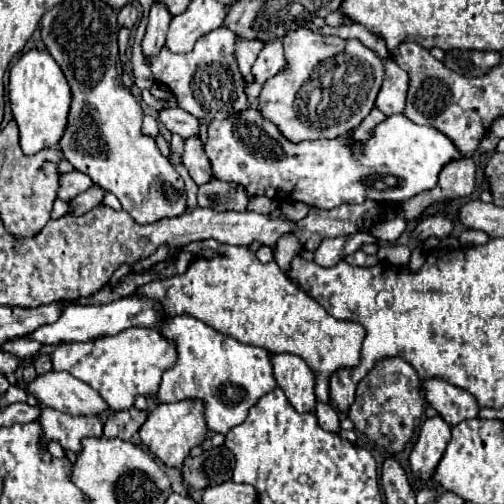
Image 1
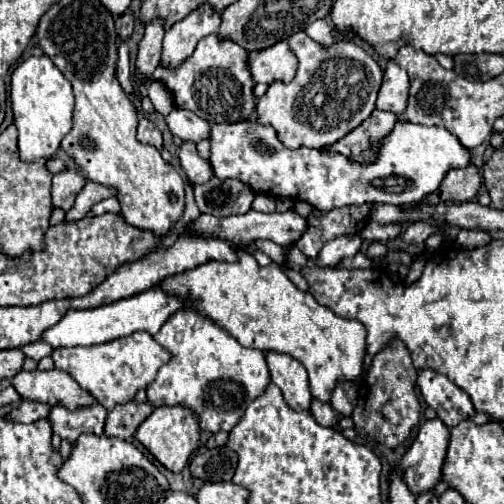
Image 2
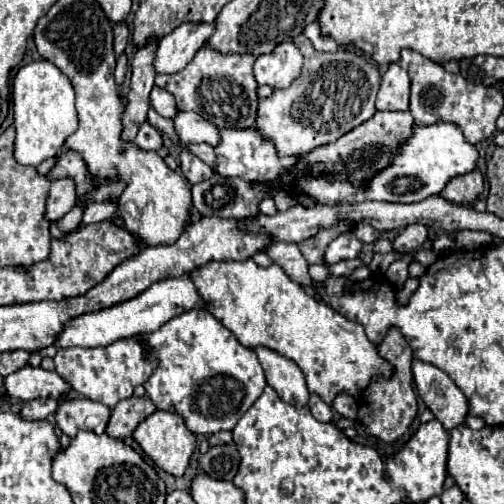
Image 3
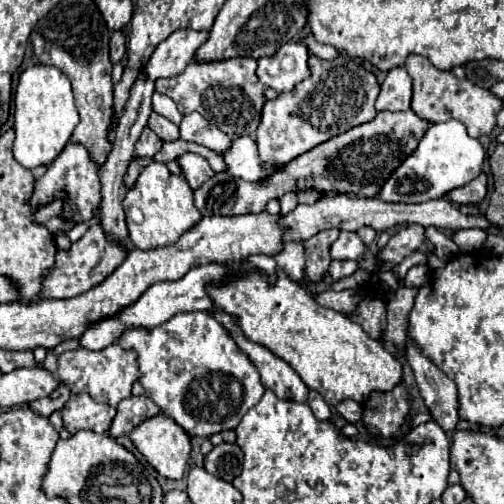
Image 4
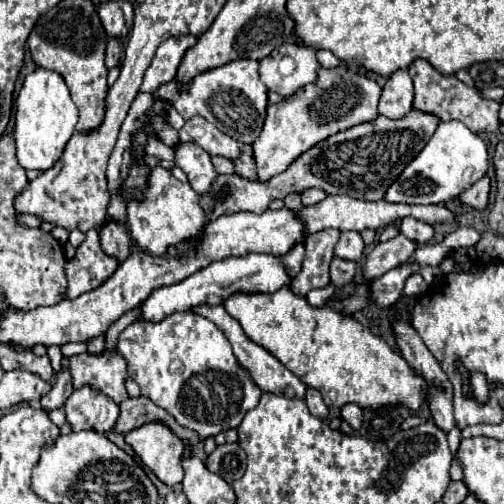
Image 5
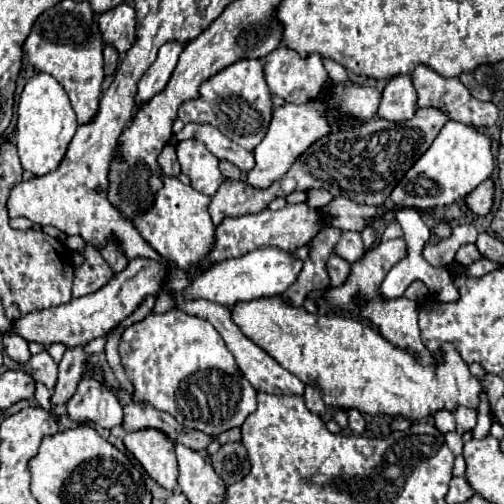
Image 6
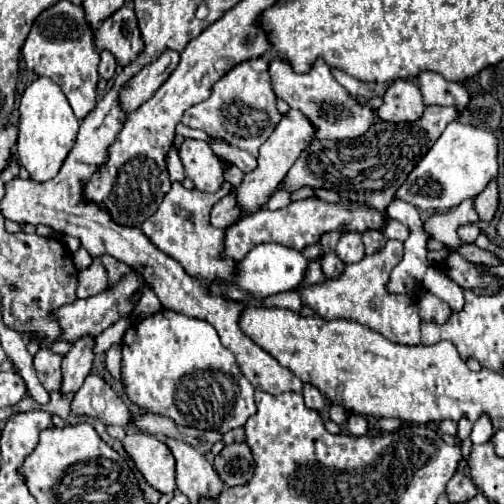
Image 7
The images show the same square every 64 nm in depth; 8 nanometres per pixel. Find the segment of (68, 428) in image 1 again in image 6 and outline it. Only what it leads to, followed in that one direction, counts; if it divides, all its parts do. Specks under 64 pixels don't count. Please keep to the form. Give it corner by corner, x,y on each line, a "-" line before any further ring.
82,378
76,394
68,400
68,416
74,422
90,420
102,428
120,426
124,420
124,408
114,392
104,388
94,378

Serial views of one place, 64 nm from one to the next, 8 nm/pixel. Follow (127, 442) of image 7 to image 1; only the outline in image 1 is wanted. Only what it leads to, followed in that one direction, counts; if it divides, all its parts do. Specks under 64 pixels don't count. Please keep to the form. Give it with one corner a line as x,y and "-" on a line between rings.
182,400
172,404
158,404
150,414
148,420
142,424
138,432
144,446
170,468
182,468
190,450
206,438
206,422
204,422
204,406
198,400

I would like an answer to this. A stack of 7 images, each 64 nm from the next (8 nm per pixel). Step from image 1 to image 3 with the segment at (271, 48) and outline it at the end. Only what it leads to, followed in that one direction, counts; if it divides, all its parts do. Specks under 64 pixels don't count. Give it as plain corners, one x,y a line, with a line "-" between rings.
284,42
276,46
276,52
256,58
254,76
258,84
270,88
288,88
302,74
302,52
292,44

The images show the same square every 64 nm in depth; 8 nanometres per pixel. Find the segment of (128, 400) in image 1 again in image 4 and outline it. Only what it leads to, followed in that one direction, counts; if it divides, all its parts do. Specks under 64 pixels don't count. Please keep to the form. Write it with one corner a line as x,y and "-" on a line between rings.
112,344
100,352
88,352
86,348
80,348
74,352
60,354
58,376
64,384
70,386
74,394
88,392
94,400
118,406
120,400
130,396
130,388
136,382
136,376
140,376
140,370
136,368
136,356
132,356
132,352
124,352
118,344

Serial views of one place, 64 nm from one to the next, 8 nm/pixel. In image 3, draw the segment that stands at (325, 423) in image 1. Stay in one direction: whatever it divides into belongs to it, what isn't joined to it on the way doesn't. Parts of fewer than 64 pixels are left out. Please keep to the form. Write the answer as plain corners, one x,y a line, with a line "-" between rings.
310,394
308,406
312,410
312,416
316,416
316,420
320,420
320,422
330,422
332,420
332,408
318,394

